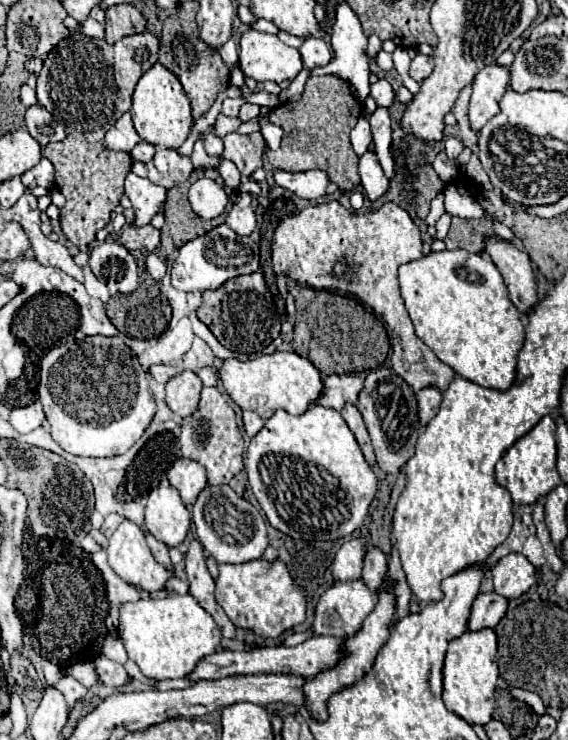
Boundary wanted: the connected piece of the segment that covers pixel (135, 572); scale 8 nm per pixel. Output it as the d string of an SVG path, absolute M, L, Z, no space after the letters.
M122 521L118 525L118 529L112 533L110 537L110 543L108 543L108 563L110 567L114 569L114 573L118 577L122 577L126 583L134 583L134 585L140 585L142 589L146 591L158 591L158 589L164 589L164 583L168 577L172 577L172 571L164 569L162 565L158 565L150 553L150 547L146 545L146 539L144 539L144 533L142 529L132 523L132 521Z

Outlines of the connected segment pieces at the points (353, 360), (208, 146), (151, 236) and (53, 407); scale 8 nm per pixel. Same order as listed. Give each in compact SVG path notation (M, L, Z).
M292 287L296 315L292 347L300 356L310 359L322 375L342 375L370 371L384 363L390 341L384 323L368 311L362 303L330 291L316 291L312 287Z
M214 131L206 133L206 137L204 137L204 149L206 149L208 155L222 155L222 139Z
M126 225L116 241L122 243L122 247L126 247L128 251L152 253L160 247L160 235L152 225L146 225L146 227Z
M86 337L76 345L58 345L42 359L38 395L52 429L52 439L78 457L116 457L126 453L154 419L156 403L148 387L146 371L132 351L118 337Z

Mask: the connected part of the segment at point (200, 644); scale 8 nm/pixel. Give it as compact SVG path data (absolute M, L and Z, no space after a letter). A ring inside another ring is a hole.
M172 595L164 599L138 599L120 609L118 635L124 641L128 657L150 679L186 677L194 665L220 647L220 627L198 605L192 595Z

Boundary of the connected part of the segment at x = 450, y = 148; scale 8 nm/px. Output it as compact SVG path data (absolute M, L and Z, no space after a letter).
M448 137L446 139L446 155L450 157L450 159L456 159L460 153L462 153L462 149L464 149L464 145L462 145L462 141L460 139L456 139L456 137Z

